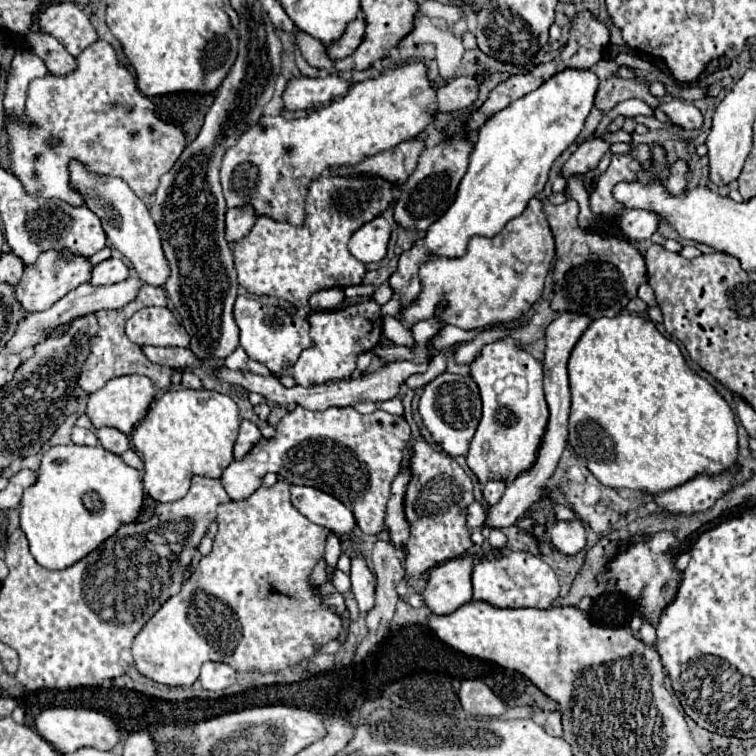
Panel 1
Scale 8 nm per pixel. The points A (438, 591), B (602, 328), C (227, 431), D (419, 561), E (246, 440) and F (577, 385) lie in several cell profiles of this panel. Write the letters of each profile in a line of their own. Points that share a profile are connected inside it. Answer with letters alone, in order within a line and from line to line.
A
B F
C
D
E

